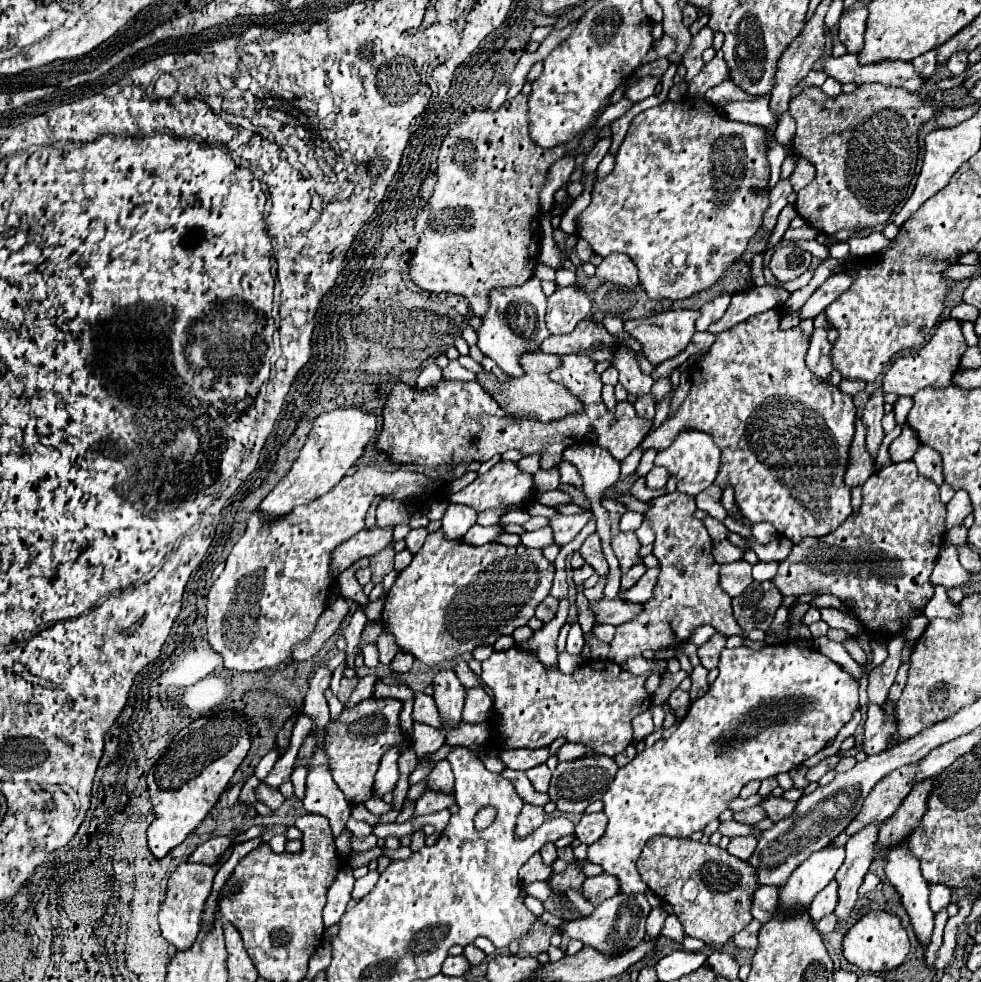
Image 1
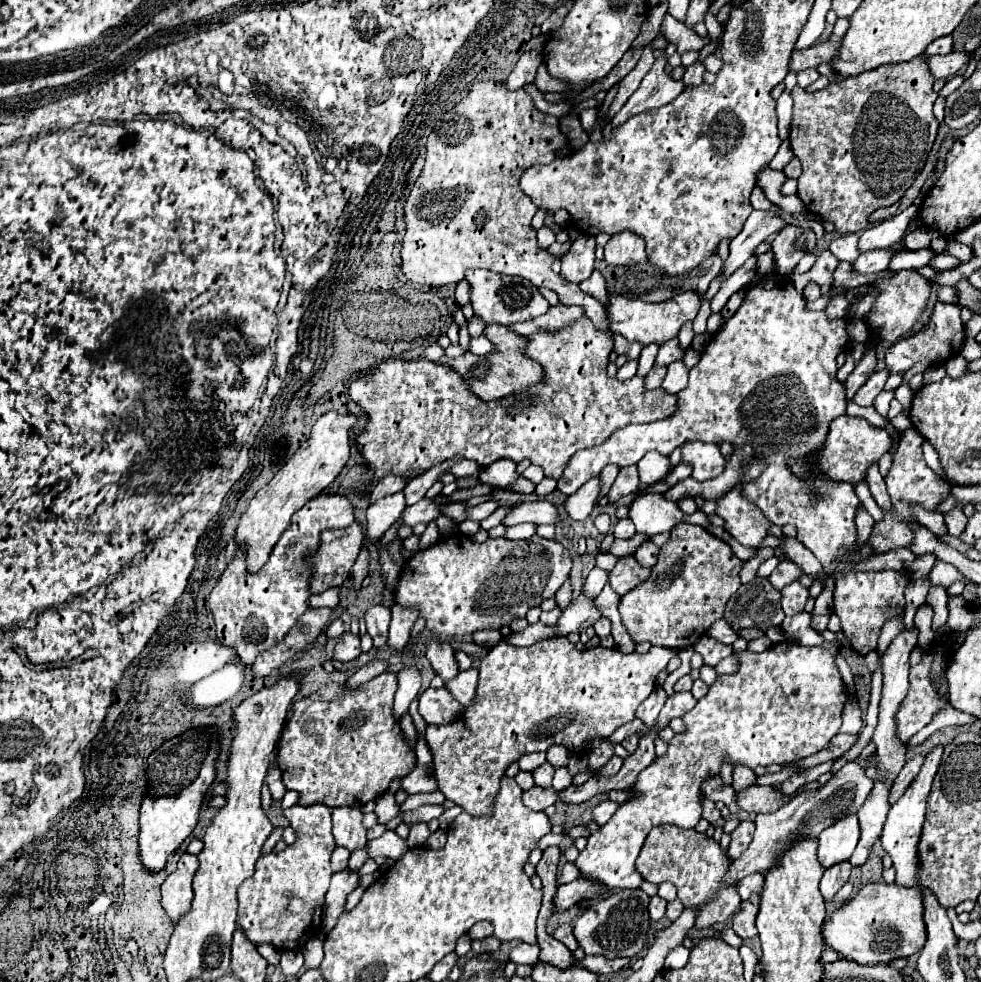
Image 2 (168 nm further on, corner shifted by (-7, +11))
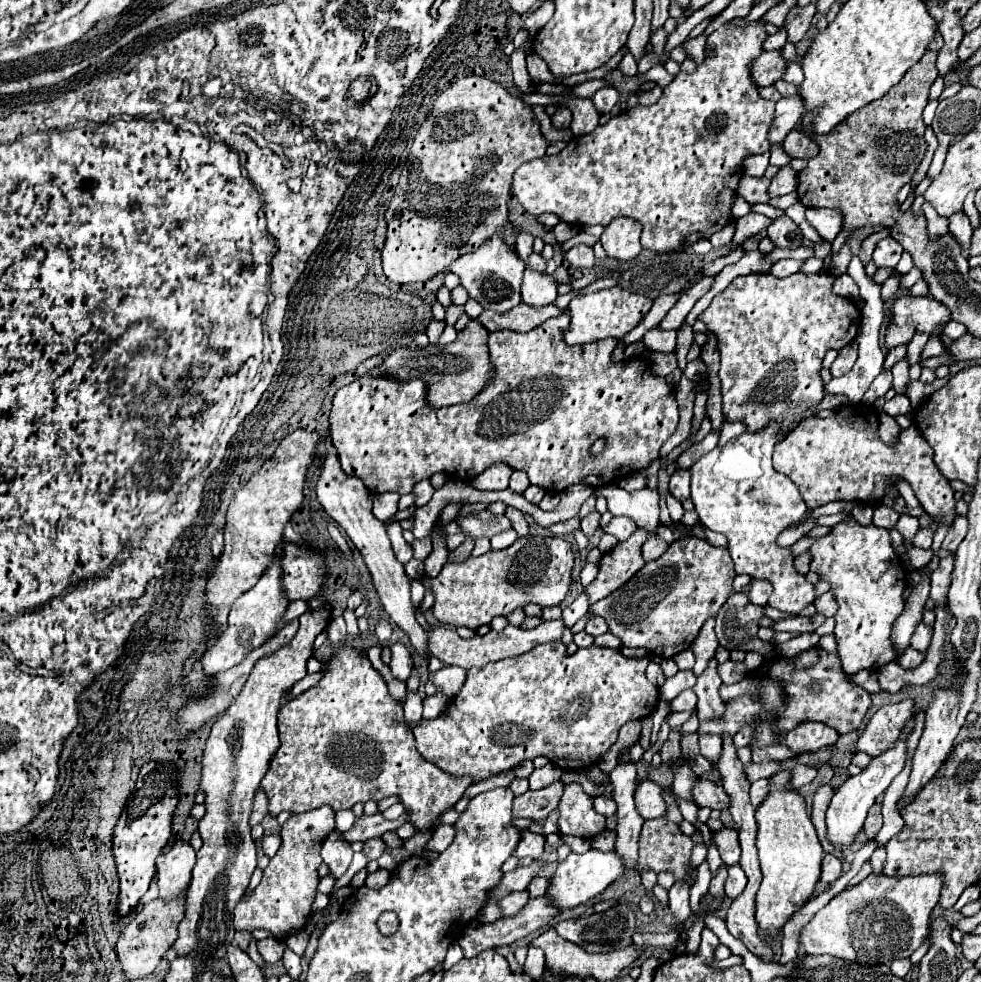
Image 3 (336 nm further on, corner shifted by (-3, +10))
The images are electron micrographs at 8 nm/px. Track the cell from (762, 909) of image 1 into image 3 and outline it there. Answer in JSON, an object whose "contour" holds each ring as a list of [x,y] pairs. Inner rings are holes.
{"contour":[[[739,865],[727,867],[727,871],[729,871],[729,877],[725,881],[725,893],[727,893],[729,899],[737,899],[747,885],[747,877],[745,877],[745,873]]]}

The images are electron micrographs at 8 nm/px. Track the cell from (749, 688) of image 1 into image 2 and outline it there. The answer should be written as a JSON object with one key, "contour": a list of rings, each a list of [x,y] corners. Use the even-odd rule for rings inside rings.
{"contour":[[[793,642],[773,644],[765,652],[737,652],[739,672],[733,676],[719,676],[709,688],[709,694],[697,702],[697,706],[683,716],[687,724],[685,734],[675,734],[669,742],[665,756],[657,756],[651,766],[647,766],[637,782],[633,784],[633,798],[619,806],[613,818],[601,826],[587,840],[587,848],[573,862],[583,878],[597,880],[607,888],[639,888],[643,882],[641,874],[635,870],[635,860],[639,850],[651,832],[659,824],[675,824],[679,828],[695,828],[701,820],[701,784],[709,778],[719,776],[721,760],[729,758],[733,766],[743,764],[749,768],[769,766],[773,762],[785,764],[823,750],[829,740],[841,728],[843,712],[843,680],[835,664],[837,646],[823,642],[819,646],[801,646]]]}

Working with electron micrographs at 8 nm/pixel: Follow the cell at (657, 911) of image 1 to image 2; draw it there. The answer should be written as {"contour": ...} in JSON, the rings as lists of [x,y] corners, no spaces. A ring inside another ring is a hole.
{"contour":[[[653,896],[651,902],[649,902],[651,920],[661,920],[665,916],[665,906],[667,906],[667,902],[661,896]]]}

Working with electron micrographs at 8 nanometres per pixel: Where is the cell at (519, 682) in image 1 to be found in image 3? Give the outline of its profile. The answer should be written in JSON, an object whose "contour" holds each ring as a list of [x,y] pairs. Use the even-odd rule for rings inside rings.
{"contour":[[[551,641],[523,655],[487,663],[479,669],[473,667],[467,671],[467,681],[459,697],[453,697],[451,705],[435,721],[421,719],[415,727],[417,751],[445,773],[453,777],[467,775],[473,783],[485,781],[499,771],[513,769],[523,759],[535,759],[539,755],[549,757],[561,769],[587,769],[617,741],[617,733],[627,721],[651,715],[651,709],[657,705],[659,691],[645,679],[649,663],[651,655],[629,659],[619,649],[603,649],[597,645],[577,649],[569,655],[561,641]]]}

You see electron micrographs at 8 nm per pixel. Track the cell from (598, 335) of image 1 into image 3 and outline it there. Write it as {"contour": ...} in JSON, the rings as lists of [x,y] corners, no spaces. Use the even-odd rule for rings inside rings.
{"contour":[[[521,303],[507,313],[483,311],[479,317],[479,323],[483,327],[487,327],[487,331],[509,329],[515,333],[527,333],[527,331],[535,329],[537,325],[541,325],[543,321],[547,321],[551,317],[559,317],[561,313],[563,313],[563,309],[559,309],[555,303],[549,303],[543,307],[533,307],[533,305]]]}

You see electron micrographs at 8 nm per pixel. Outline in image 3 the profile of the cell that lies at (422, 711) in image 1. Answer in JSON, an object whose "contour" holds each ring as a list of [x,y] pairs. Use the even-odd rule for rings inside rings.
{"contour":[[[443,693],[425,697],[423,699],[423,719],[437,719],[443,713],[443,709],[447,707],[447,703],[449,703],[449,699]]]}

